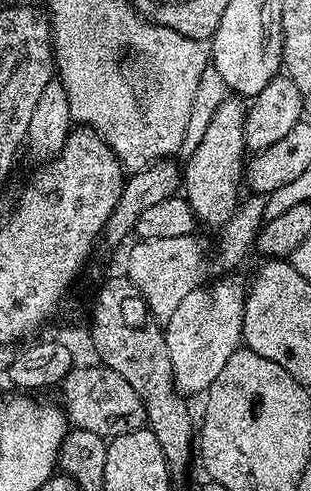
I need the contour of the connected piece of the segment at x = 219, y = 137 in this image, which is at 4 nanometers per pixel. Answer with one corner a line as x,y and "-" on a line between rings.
227,97
223,104
213,113
213,121
205,129
205,137
201,137
201,145
186,156
185,166
181,171
181,187
196,220
207,227
222,229
235,211
241,200
239,183
245,179
245,103
239,97

